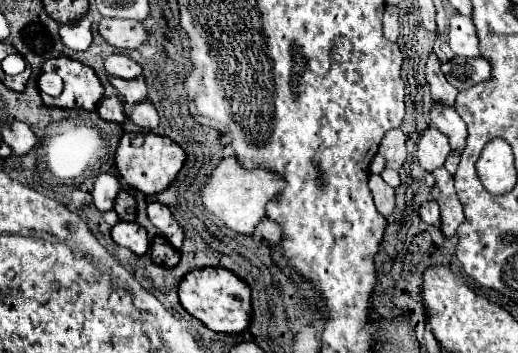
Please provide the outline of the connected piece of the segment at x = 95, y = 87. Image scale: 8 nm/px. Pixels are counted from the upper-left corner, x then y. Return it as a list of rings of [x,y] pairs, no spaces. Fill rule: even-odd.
[[[48,59],[44,63],[44,71],[56,71],[64,81],[64,91],[58,97],[50,97],[46,93],[40,95],[48,107],[82,107],[86,111],[94,111],[104,97],[104,87],[96,71],[76,59]]]

